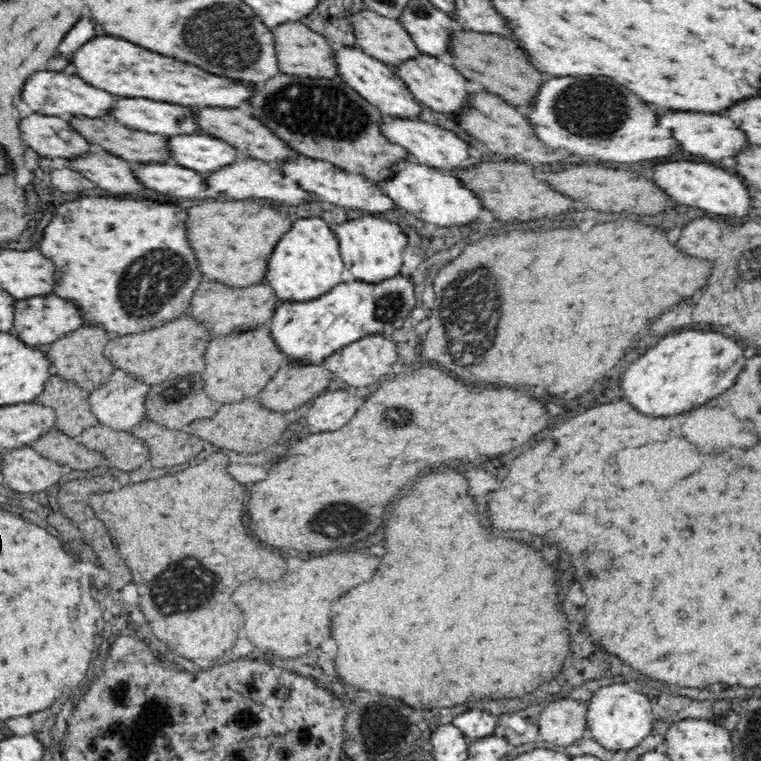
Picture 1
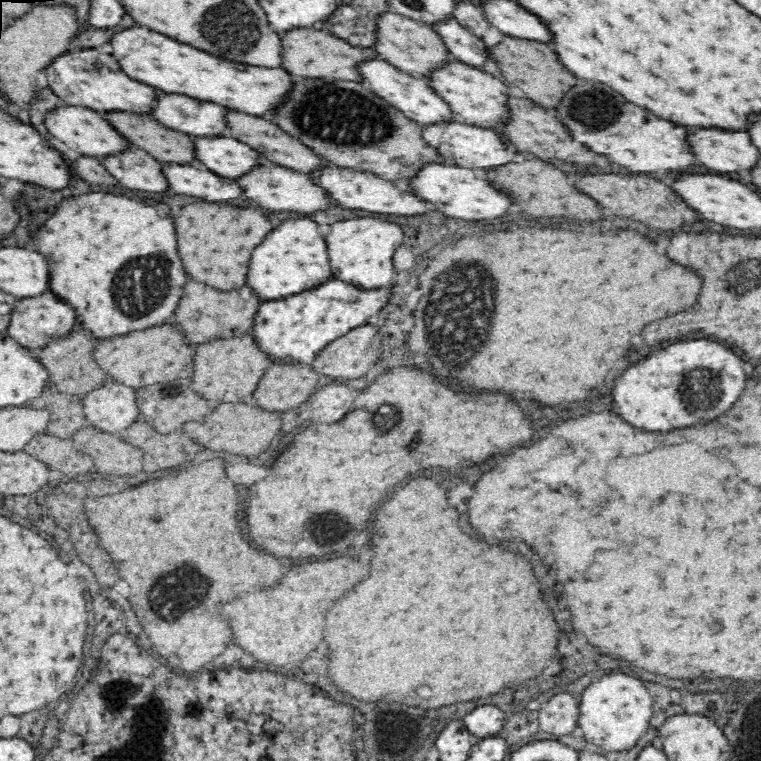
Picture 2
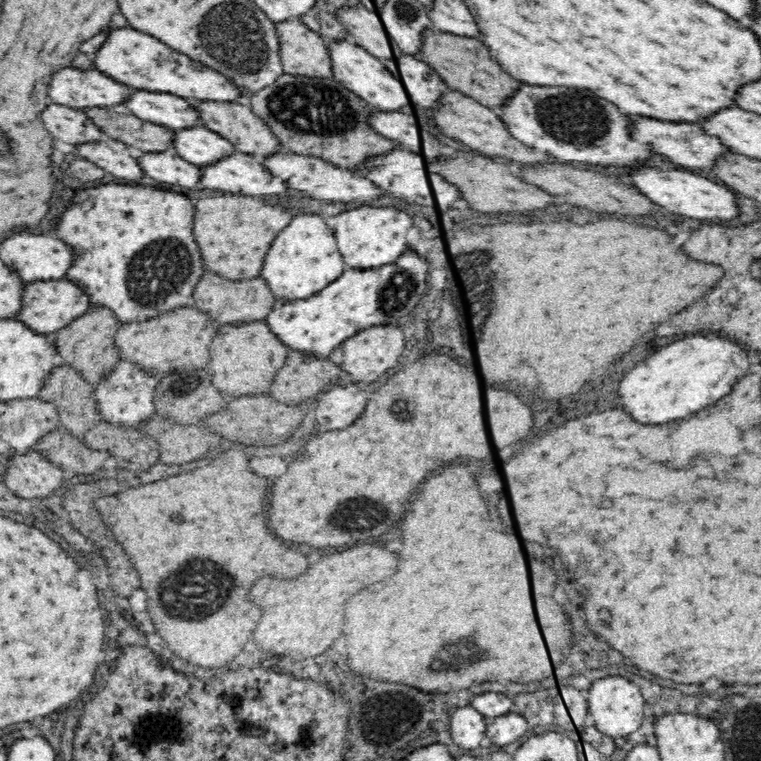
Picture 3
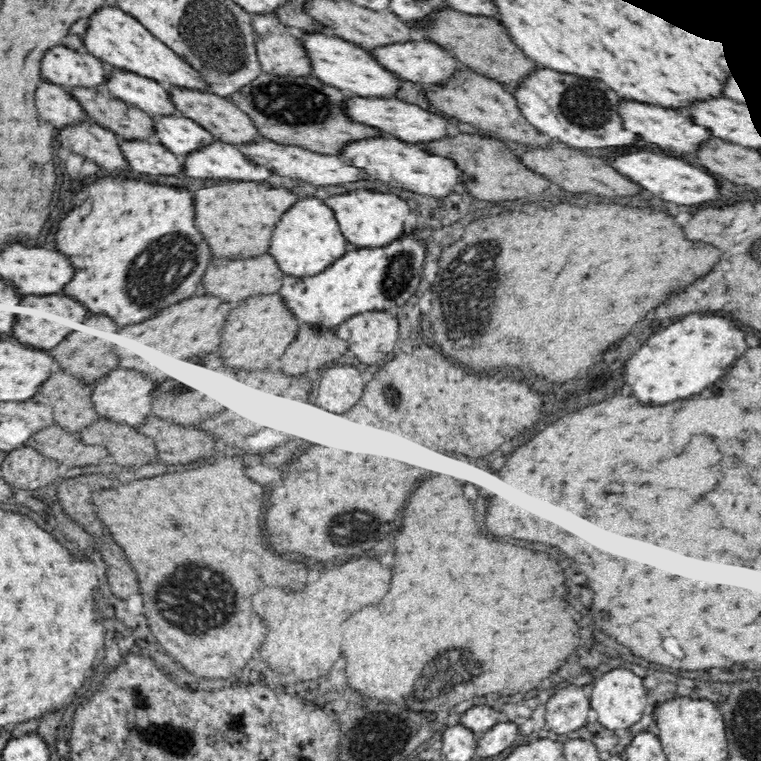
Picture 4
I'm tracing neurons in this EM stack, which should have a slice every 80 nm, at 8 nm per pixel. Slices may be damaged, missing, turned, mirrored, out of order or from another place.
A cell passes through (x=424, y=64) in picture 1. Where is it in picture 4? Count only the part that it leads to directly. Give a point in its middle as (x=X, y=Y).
(x=422, y=60)

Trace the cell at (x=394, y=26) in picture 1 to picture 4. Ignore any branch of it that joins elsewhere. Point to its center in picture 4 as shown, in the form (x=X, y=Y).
(x=374, y=30)

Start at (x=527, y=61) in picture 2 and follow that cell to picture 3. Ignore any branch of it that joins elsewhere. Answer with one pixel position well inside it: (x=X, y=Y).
(x=466, y=63)

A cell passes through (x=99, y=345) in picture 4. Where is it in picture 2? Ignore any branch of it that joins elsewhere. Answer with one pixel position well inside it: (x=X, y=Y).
(x=73, y=373)

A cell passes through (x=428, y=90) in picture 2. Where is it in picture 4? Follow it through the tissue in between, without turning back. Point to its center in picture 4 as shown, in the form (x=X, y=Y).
(x=339, y=62)

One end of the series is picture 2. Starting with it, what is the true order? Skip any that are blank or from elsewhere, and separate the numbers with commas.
2, 1, 3, 4

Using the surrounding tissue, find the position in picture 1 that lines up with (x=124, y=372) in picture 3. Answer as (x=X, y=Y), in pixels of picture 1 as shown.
(x=122, y=379)

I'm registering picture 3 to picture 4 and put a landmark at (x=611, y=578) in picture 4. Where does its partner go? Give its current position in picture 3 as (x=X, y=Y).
(x=609, y=578)

